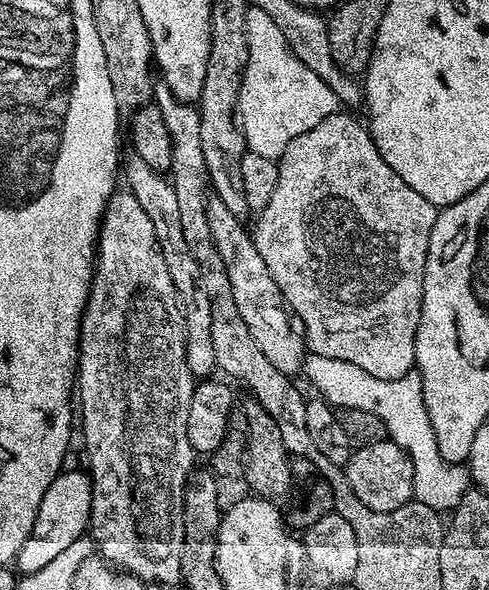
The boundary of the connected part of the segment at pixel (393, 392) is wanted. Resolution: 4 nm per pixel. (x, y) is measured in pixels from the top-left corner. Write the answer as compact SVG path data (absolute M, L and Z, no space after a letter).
M310 355L303 365L304 375L309 375L313 388L320 399L333 405L334 409L354 408L371 410L379 414L389 428L389 439L399 445L413 460L413 499L431 506L435 511L445 514L456 508L459 498L471 486L468 467L450 464L439 454L439 442L435 442L435 430L423 402L423 382L420 372L414 370L403 374L398 380L375 378L351 362L339 358L323 358Z

